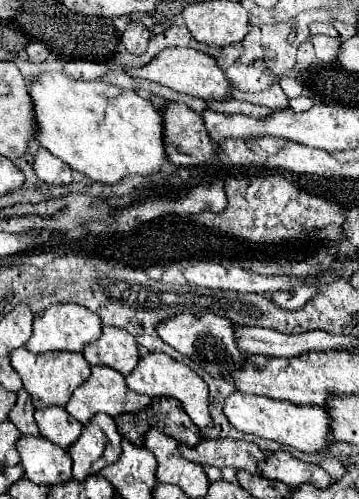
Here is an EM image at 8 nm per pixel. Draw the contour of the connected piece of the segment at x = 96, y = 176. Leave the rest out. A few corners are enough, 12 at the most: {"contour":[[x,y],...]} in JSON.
{"contour":[[65,72],[29,94],[35,140],[95,182],[157,174],[161,112]]}

